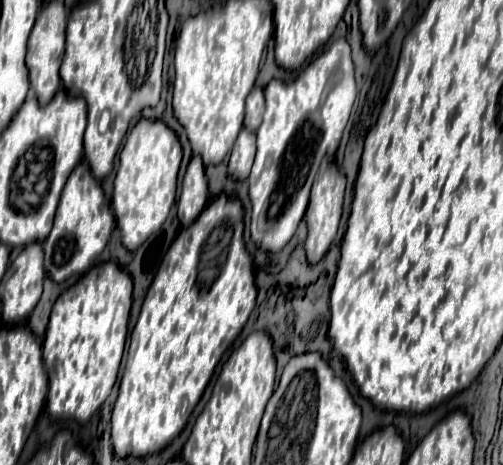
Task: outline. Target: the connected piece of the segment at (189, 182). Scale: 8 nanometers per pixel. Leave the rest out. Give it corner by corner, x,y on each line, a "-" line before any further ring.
192,156
184,180
182,180
182,192
178,198
178,220
182,226
192,224
202,212
202,208
208,202
208,182
204,176
204,164
198,156

